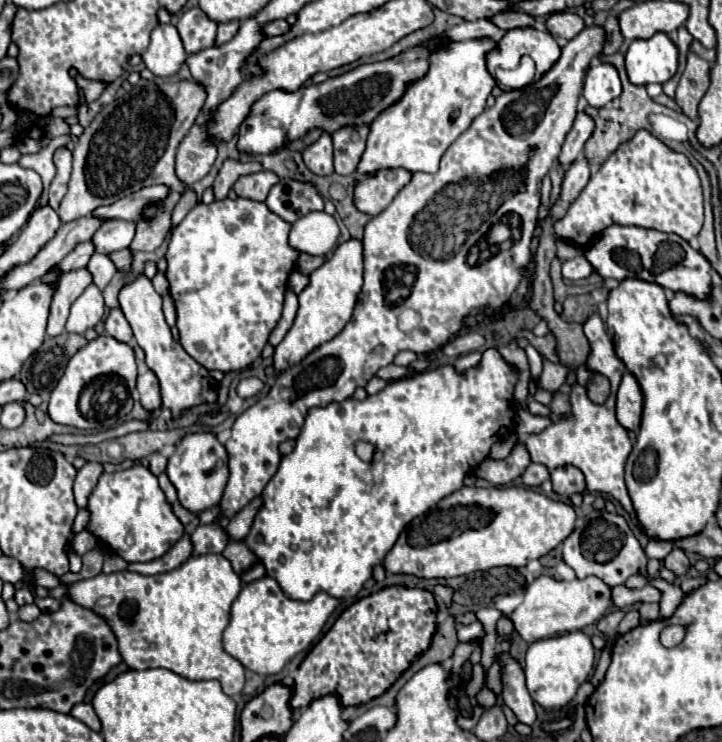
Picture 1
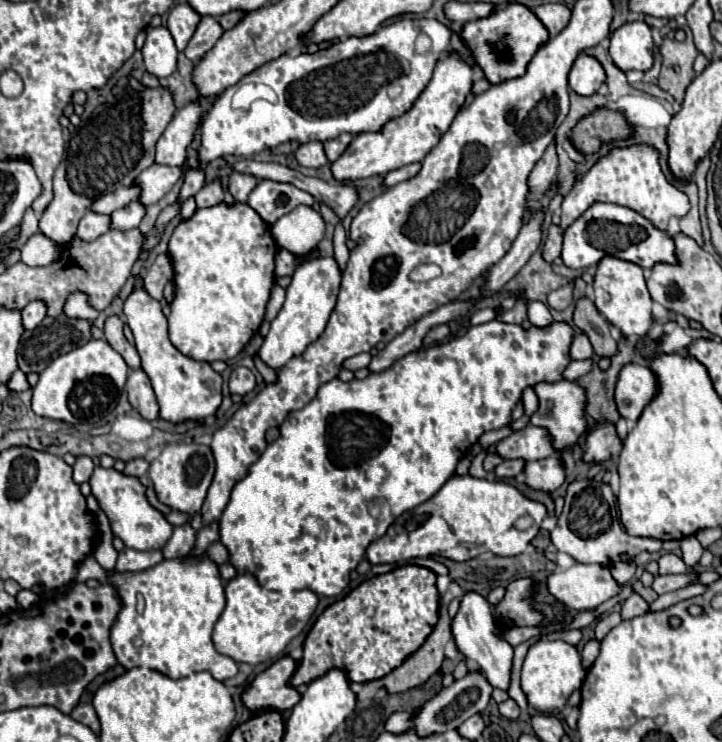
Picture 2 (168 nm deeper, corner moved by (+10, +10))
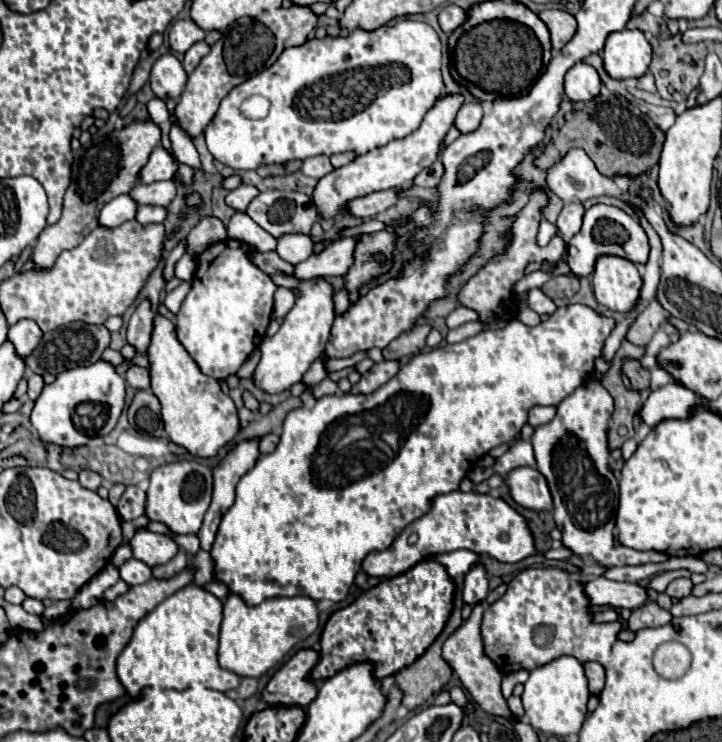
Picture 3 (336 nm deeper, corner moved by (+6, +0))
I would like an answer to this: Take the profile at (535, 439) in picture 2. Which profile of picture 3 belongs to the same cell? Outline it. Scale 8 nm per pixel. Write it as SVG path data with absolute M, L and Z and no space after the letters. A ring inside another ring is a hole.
M515 440L509 448L509 452L505 452L497 462L495 462L495 470L505 476L507 472L519 468L519 466L535 466L535 456L533 456L533 446L531 442L525 440Z

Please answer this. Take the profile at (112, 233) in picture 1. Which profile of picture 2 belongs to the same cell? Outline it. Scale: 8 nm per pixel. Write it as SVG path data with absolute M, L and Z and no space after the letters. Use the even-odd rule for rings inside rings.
M131 202L129 206L123 206L121 210L115 210L111 214L113 218L113 226L109 226L109 230L131 230L137 228L139 222L145 216L145 208L139 202Z

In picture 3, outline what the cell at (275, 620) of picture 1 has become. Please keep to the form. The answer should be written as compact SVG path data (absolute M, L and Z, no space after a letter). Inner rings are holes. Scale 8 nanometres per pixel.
M229 594L223 602L223 622L219 640L219 666L237 676L259 678L269 668L277 666L285 654L301 640L311 636L319 624L317 604L309 596L279 596L261 602L259 606L245 606L245 602Z

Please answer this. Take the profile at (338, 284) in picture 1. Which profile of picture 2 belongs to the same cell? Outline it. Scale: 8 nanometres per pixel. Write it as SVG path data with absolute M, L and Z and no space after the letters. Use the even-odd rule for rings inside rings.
M319 256L315 260L297 266L295 274L291 276L291 284L287 286L285 304L277 314L277 318L271 322L271 330L265 336L263 346L259 350L259 358L267 366L279 370L293 356L299 356L311 342L315 342L321 336L321 332L327 326L329 314L335 308L339 284L341 284L341 268L333 256Z

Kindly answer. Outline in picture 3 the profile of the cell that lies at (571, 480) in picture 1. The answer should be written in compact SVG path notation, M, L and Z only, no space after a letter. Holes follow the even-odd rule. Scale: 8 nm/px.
M515 468L505 474L505 484L509 486L511 498L529 510L551 510L553 500L543 474L537 468Z

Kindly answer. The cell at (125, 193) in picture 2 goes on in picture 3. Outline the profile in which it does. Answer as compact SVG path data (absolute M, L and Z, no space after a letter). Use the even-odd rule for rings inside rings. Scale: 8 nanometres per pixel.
M161 180L161 182L153 182L153 184L137 184L131 190L131 196L139 204L167 206L177 196L177 184L173 180Z

